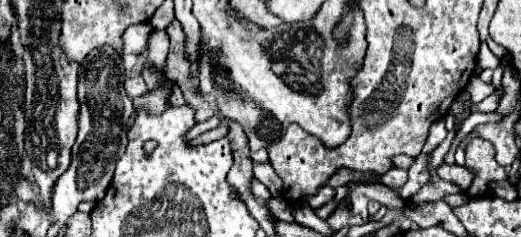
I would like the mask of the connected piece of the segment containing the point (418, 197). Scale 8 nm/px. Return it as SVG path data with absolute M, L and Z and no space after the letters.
M434 171L432 173L432 179L430 183L425 185L410 200L414 204L428 200L437 201L437 200L441 200L443 197L447 195L454 193L463 193L463 192L455 184L441 179Z

